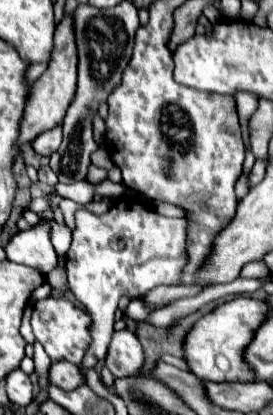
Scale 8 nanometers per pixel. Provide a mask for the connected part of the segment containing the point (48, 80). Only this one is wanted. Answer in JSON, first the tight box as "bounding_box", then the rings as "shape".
{"bounding_box":[18,16,78,144],"shape":[[[64,16],[62,22],[56,26],[50,64],[30,90],[28,104],[24,110],[24,120],[20,126],[18,144],[32,142],[38,134],[60,126],[60,122],[64,120],[64,114],[76,94],[76,64],[78,64],[78,50],[76,50],[76,42],[74,42],[74,22],[72,22],[72,16]]]}

